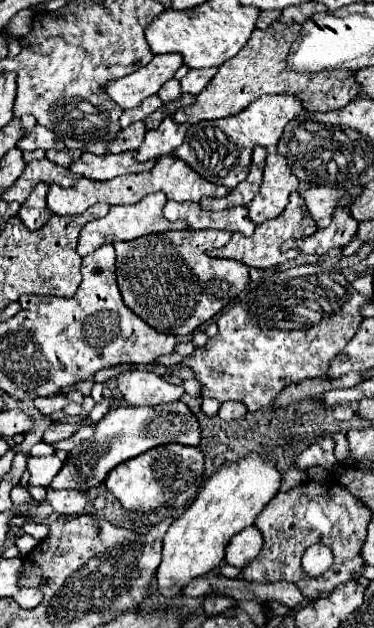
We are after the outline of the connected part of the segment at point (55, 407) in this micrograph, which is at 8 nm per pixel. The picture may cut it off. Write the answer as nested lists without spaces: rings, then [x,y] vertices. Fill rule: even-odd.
[[[72,391],[72,393],[68,393],[68,395],[52,395],[52,397],[38,397],[38,399],[34,399],[34,405],[36,405],[36,409],[42,413],[42,415],[50,415],[50,413],[54,413],[54,411],[60,411],[62,407],[66,407],[68,403],[82,403],[82,395],[80,395],[80,391]]]

